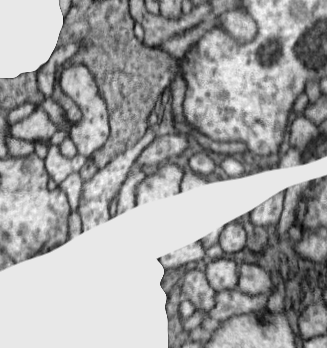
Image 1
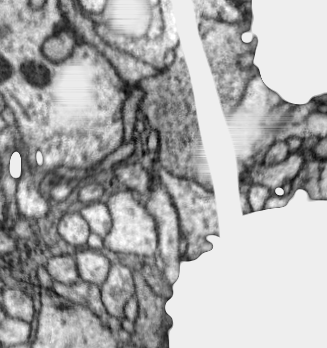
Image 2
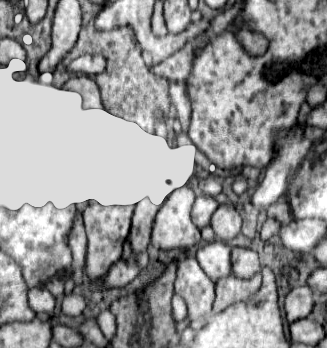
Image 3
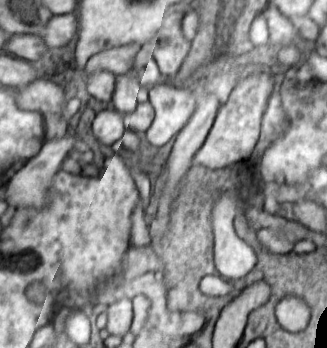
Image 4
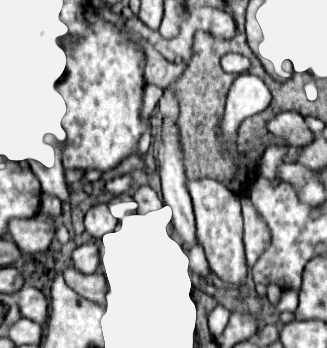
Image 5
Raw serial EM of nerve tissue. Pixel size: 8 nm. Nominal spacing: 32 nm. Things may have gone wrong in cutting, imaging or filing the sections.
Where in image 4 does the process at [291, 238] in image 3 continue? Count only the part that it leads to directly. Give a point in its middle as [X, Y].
[44, 96]

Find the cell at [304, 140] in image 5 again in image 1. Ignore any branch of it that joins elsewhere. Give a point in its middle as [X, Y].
[55, 113]

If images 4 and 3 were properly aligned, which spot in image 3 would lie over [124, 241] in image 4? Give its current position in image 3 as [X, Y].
[189, 85]

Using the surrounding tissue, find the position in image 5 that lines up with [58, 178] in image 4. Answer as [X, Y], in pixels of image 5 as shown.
[64, 159]

